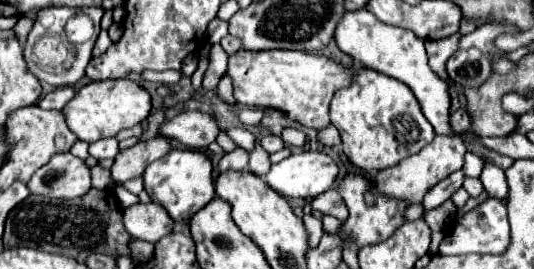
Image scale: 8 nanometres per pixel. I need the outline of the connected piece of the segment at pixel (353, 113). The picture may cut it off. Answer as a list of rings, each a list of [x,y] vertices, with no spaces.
[[[356,67],[356,81],[348,89],[336,91],[330,103],[330,121],[340,131],[342,153],[366,175],[398,165],[402,159],[418,153],[436,135],[408,87],[398,81],[396,97],[392,77],[364,67]]]

